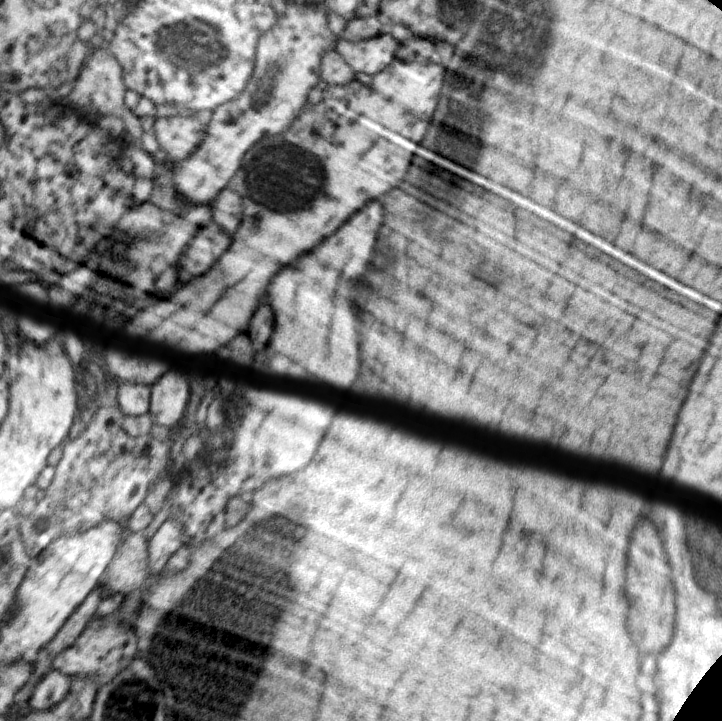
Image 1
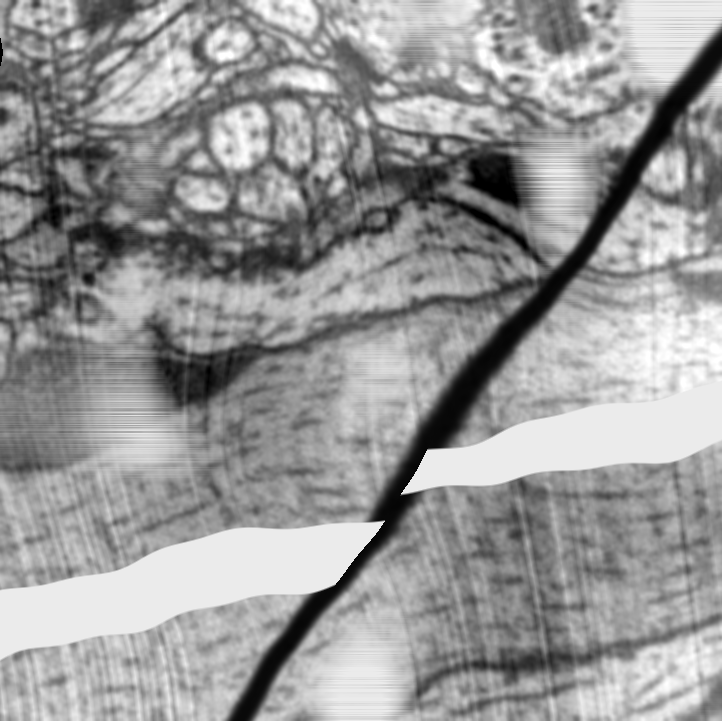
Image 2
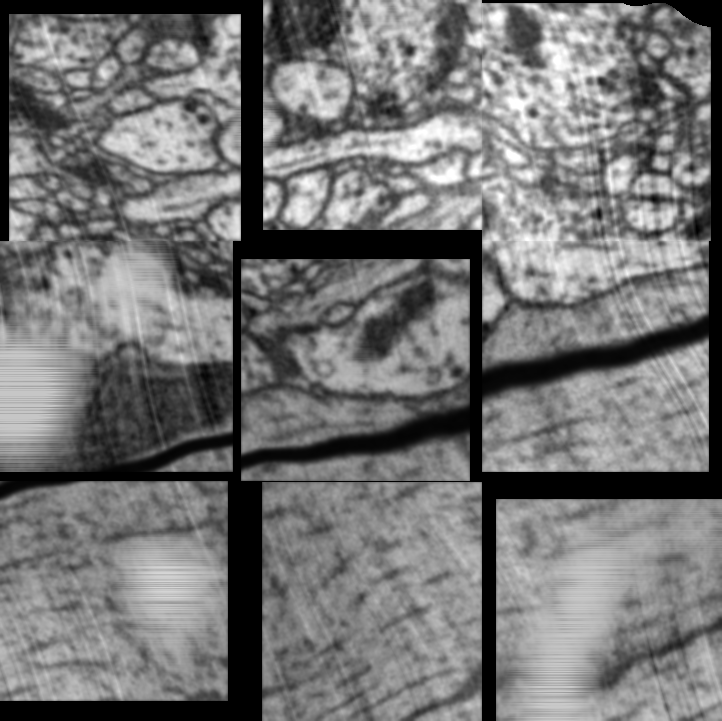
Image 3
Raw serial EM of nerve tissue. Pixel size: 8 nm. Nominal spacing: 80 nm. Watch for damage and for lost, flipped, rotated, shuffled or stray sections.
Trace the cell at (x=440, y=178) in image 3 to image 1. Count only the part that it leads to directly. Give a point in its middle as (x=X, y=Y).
(x=201, y=253)

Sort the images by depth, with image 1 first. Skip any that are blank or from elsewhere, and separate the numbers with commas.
1, 2, 3

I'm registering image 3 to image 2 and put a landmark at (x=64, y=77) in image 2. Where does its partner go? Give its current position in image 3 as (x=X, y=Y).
(x=69, y=107)

